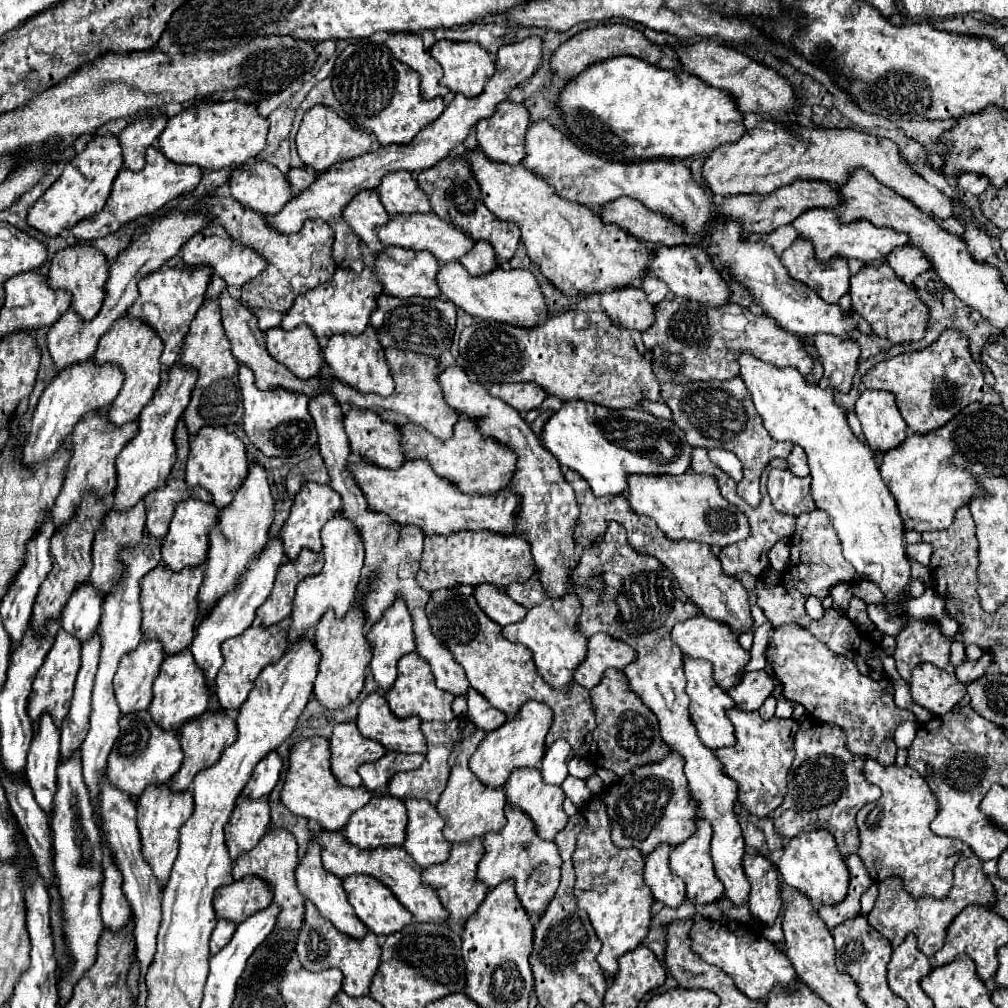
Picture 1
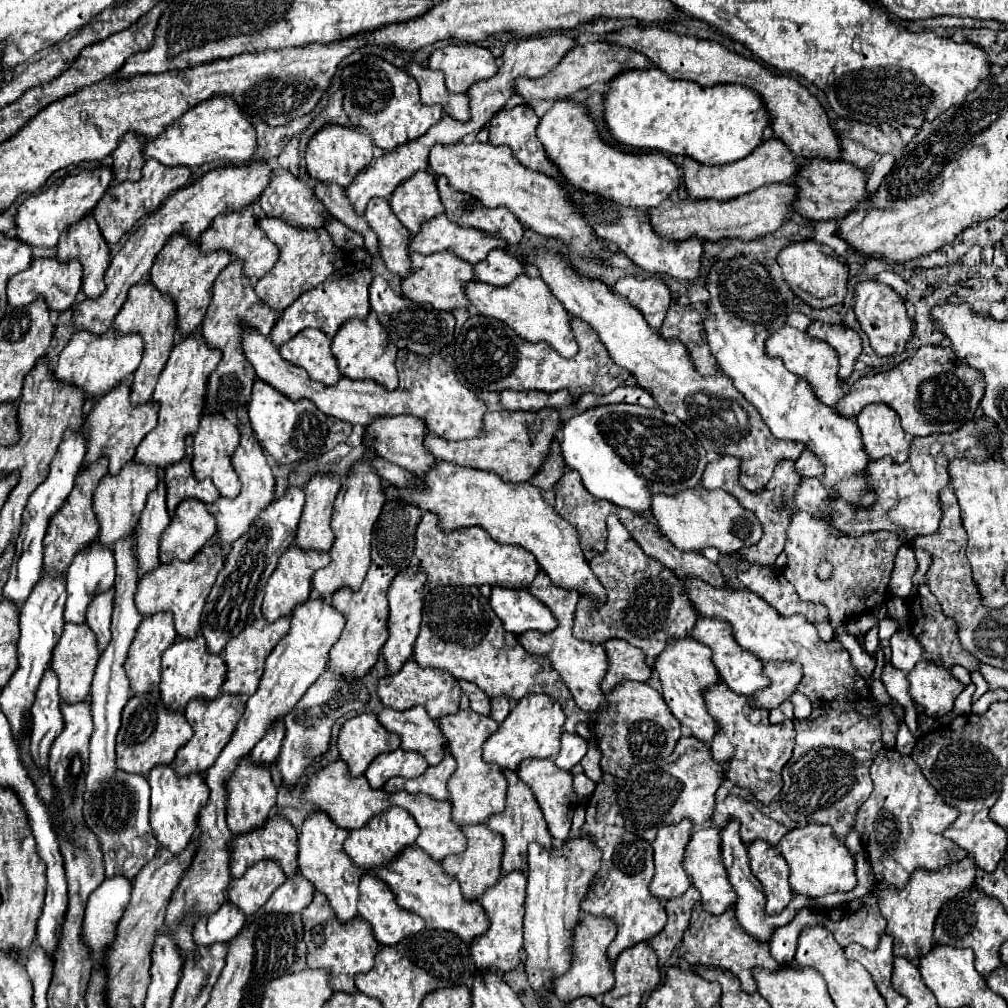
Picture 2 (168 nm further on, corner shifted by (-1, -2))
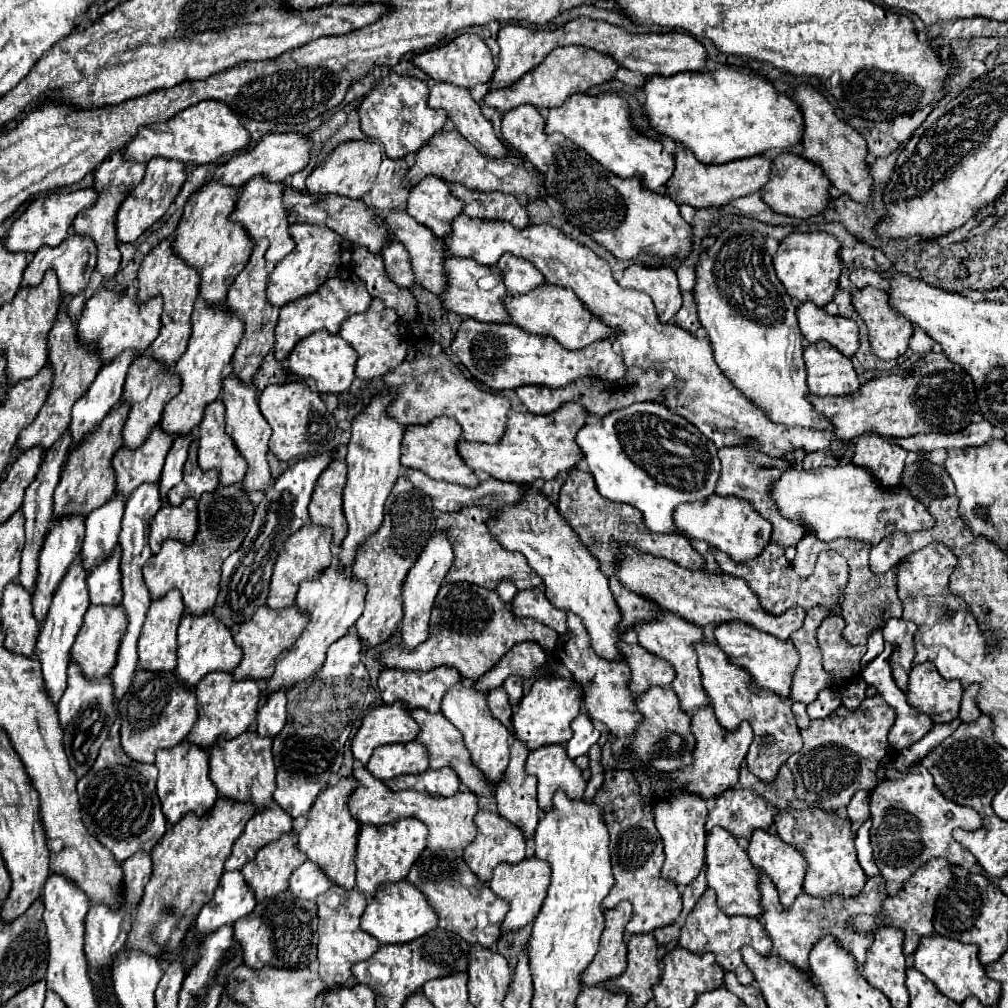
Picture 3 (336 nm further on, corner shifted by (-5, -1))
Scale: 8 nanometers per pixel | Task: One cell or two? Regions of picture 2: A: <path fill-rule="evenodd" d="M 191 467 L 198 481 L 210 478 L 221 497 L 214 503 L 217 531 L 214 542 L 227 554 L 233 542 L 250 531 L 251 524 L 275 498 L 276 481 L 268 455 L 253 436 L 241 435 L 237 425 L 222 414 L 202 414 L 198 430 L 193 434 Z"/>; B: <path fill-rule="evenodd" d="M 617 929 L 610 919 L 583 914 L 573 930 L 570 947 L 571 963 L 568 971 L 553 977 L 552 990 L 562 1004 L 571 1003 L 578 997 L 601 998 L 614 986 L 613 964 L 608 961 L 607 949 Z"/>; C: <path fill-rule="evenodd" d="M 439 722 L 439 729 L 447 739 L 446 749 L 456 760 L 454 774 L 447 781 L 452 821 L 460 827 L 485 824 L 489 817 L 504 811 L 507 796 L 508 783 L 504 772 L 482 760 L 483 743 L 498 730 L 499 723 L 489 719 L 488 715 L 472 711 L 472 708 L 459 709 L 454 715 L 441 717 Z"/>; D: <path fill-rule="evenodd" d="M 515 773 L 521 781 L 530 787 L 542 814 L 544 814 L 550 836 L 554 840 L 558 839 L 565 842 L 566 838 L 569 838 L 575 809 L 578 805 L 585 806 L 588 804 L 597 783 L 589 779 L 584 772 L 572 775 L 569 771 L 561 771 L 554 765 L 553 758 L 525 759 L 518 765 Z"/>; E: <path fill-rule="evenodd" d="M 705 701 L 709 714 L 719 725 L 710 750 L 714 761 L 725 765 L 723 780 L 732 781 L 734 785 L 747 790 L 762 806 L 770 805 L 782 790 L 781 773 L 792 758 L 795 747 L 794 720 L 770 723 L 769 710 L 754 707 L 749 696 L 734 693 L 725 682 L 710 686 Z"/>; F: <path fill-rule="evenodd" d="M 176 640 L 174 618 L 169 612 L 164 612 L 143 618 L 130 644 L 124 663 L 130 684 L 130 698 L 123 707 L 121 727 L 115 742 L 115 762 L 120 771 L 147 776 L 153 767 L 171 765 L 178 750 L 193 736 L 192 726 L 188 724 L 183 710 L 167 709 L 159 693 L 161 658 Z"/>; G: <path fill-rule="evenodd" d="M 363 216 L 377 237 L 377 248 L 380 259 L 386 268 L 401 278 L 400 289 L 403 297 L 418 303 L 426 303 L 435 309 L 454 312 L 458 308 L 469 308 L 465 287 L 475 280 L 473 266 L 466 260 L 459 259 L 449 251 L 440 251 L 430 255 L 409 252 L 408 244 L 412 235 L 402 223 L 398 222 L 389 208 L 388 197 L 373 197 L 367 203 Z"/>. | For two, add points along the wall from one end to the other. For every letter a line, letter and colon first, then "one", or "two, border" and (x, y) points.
A: two, border (242, 435), (231, 455), (240, 489), (234, 497), (221, 496)
B: one
C: one
D: two, border (573, 775), (571, 788), (579, 804)
E: one
F: two, border (158, 690), (149, 690), (130, 698)
G: two, border (409, 252), (409, 272), (401, 278)

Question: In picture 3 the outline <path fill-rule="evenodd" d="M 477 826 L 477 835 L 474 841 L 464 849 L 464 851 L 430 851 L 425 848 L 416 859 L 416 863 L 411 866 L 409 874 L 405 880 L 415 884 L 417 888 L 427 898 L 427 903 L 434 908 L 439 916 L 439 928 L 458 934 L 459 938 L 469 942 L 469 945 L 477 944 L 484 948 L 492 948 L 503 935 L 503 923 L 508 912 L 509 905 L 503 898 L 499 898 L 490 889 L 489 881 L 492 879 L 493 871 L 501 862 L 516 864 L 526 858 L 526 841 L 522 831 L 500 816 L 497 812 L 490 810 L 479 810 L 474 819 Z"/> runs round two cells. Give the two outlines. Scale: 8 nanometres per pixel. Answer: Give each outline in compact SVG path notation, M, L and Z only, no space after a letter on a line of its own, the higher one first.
M479 810L474 819L477 826L477 835L474 841L463 851L464 860L467 866L478 876L479 880L489 883L492 879L493 871L501 862L507 864L516 864L526 858L526 841L522 831L500 816L497 812L490 810Z
M427 847L411 866L405 880L415 884L425 894L427 903L439 916L439 928L458 934L469 945L492 948L500 941L509 905L494 894L489 883L481 882L467 866L463 851L430 851Z

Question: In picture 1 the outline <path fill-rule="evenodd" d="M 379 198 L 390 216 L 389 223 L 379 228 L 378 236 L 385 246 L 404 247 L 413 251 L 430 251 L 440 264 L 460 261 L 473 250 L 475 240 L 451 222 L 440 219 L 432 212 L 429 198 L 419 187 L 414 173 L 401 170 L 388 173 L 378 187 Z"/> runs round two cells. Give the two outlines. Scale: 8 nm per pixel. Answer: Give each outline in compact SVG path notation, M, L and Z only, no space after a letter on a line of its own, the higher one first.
M394 171L384 175L377 190L389 216L432 212L429 198L419 187L415 174L410 171Z
M435 212L411 214L408 216L390 216L389 223L379 228L378 236L385 246L404 247L413 251L430 251L440 264L460 261L473 250L475 240L451 222L440 219Z

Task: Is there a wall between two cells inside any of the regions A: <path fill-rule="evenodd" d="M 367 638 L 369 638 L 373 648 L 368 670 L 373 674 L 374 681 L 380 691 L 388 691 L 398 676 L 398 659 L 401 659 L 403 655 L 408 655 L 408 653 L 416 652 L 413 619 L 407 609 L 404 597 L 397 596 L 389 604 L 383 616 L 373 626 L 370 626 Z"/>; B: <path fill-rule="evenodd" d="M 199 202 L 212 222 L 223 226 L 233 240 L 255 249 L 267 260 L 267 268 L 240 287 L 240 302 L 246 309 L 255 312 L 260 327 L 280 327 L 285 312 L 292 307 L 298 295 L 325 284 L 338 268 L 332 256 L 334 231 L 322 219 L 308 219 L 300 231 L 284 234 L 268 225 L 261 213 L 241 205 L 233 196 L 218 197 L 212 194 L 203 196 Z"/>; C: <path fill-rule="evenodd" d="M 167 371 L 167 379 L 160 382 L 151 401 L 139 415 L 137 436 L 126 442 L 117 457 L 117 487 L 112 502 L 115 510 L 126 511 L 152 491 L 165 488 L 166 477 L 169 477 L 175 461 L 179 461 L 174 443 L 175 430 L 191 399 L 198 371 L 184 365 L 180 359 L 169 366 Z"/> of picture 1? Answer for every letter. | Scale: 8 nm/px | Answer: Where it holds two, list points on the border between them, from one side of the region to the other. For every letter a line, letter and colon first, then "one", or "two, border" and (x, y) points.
A: one
B: two, border (254, 311), (258, 307), (263, 307), (284, 313)
C: one

